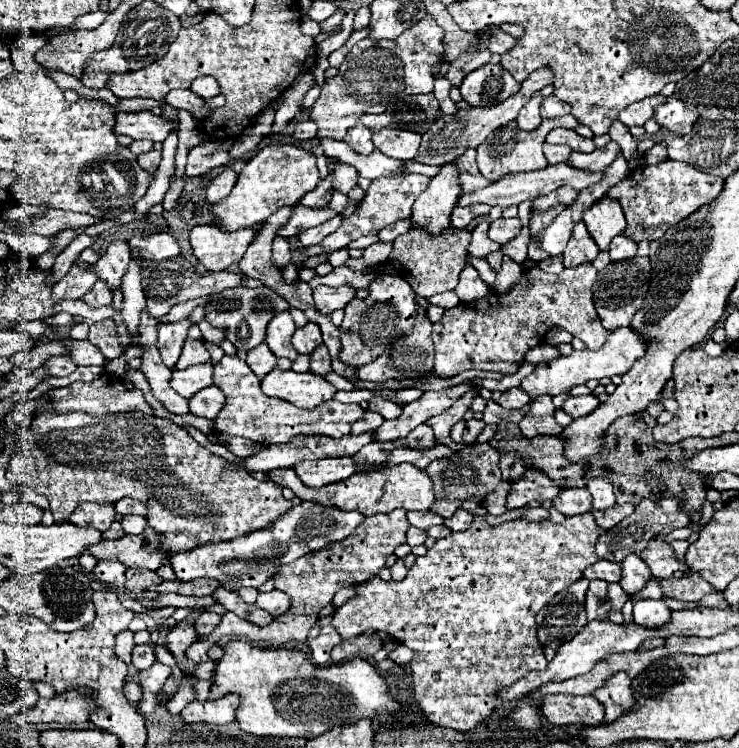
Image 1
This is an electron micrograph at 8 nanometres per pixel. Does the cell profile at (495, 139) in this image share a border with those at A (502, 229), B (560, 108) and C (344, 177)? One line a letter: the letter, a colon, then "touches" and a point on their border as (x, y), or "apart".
A: apart
B: touches (557, 116)
C: apart

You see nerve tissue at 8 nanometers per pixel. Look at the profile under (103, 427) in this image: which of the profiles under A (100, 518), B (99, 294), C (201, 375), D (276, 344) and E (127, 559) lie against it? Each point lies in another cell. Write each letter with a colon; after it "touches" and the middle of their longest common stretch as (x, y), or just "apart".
A: touches (88, 501)
B: apart
C: apart
D: apart
E: touches (159, 540)

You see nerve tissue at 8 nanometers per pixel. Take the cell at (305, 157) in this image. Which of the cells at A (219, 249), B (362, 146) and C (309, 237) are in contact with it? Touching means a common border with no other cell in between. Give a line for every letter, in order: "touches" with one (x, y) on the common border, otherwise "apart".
A: touches (234, 230)
B: apart
C: apart

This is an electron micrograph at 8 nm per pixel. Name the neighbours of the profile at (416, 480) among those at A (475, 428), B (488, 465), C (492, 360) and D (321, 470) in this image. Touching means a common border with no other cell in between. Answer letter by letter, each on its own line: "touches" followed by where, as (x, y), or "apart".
A: apart
B: touches (433, 486)
C: apart
D: touches (318, 488)

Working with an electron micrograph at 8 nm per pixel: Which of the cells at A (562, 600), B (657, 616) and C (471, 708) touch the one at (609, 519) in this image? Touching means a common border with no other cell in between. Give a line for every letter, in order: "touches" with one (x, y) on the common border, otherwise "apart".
A: apart
B: apart
C: touches (595, 522)

